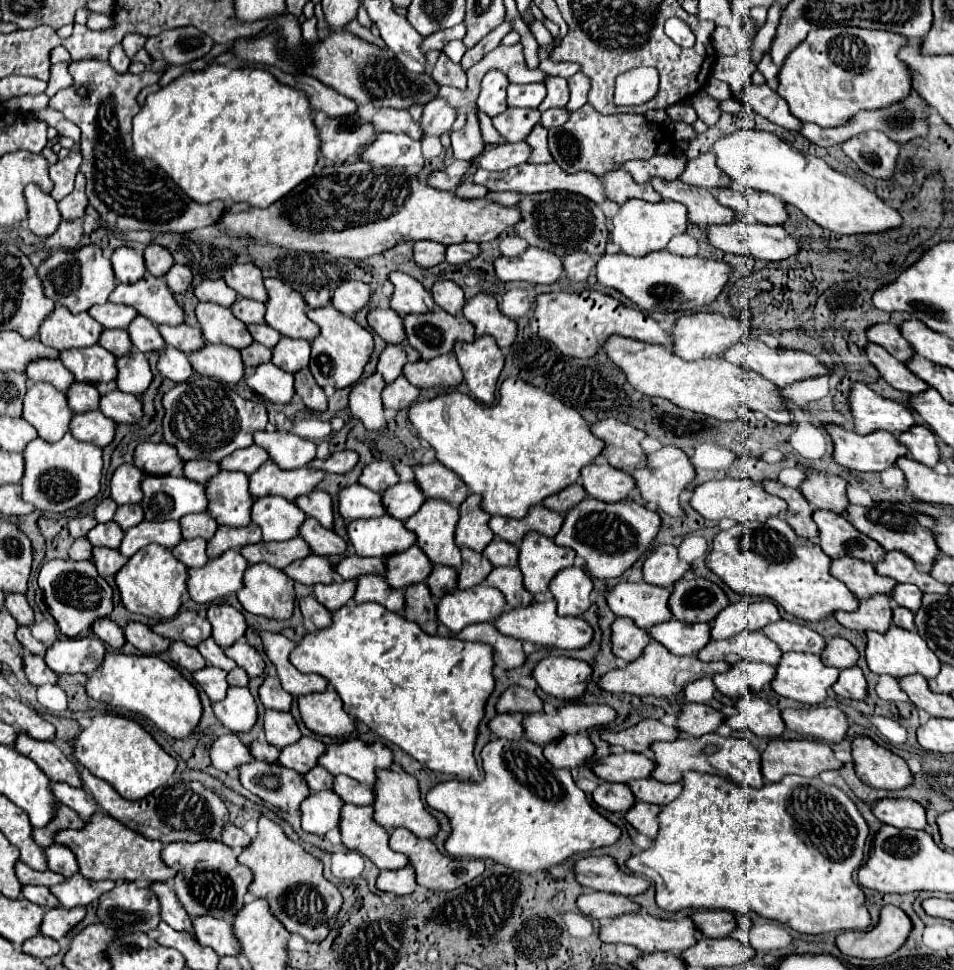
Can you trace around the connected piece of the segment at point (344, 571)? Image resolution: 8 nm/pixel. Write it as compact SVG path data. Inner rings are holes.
M347 556L343 558L337 566L335 572L343 578L343 580L353 580L361 574L383 574L385 572L385 564L381 558L363 558L363 556Z

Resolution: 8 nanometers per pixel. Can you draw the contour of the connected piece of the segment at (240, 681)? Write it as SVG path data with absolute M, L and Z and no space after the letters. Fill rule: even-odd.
M233 668L227 674L227 682L229 682L229 686L247 686L249 678L247 678L247 672L243 672L243 668Z

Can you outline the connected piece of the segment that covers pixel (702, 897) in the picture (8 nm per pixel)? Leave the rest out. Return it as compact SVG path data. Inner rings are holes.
M685 772L683 774L683 792L679 798L675 798L671 804L663 806L659 812L659 834L653 838L651 846L639 854L633 854L627 858L627 868L639 876L647 876L655 882L657 904L667 912L677 910L729 910L739 914L755 912L767 920L777 920L785 926L789 926L795 932L803 934L827 934L827 932L841 932L841 930L867 930L871 926L869 912L865 908L865 896L861 888L853 882L853 872L861 866L863 860L863 844L869 834L867 822L859 814L855 802L837 786L829 786L821 782L819 778L803 778L803 776L785 776L779 782L767 782L763 788L749 788L735 782L729 782L727 778L719 778L715 774L699 774L699 772Z

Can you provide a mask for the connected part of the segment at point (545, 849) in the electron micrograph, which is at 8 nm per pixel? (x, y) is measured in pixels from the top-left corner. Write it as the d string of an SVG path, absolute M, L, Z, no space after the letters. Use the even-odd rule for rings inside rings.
M493 738L481 750L483 778L479 782L439 782L427 794L427 804L447 816L451 832L445 840L445 850L451 856L461 858L491 858L513 870L531 874L545 872L549 866L567 860L573 854L609 846L619 840L621 830L605 820L597 810L591 808L583 790L571 778L569 770L555 768L545 756L539 744L523 740L503 740Z

